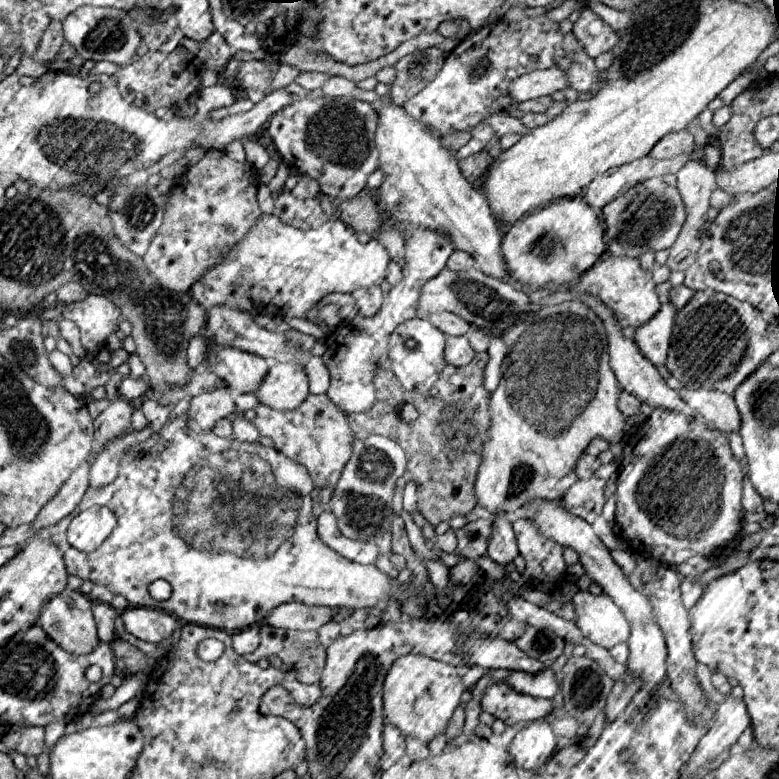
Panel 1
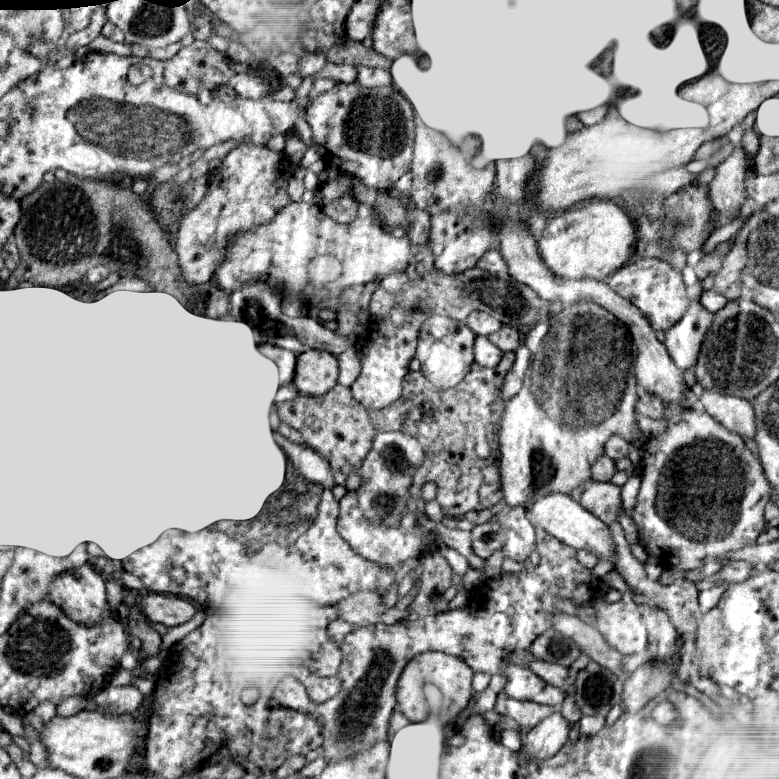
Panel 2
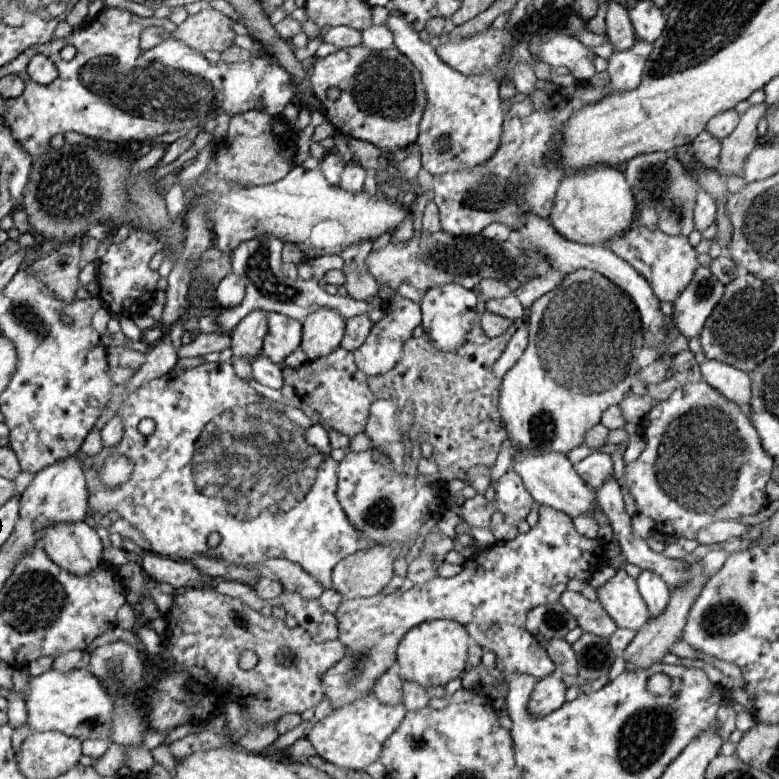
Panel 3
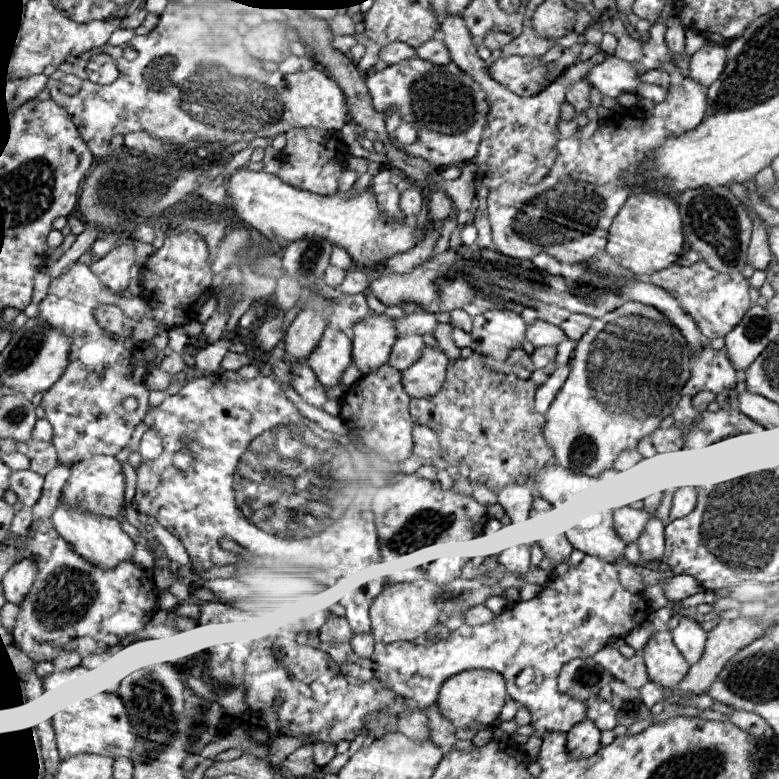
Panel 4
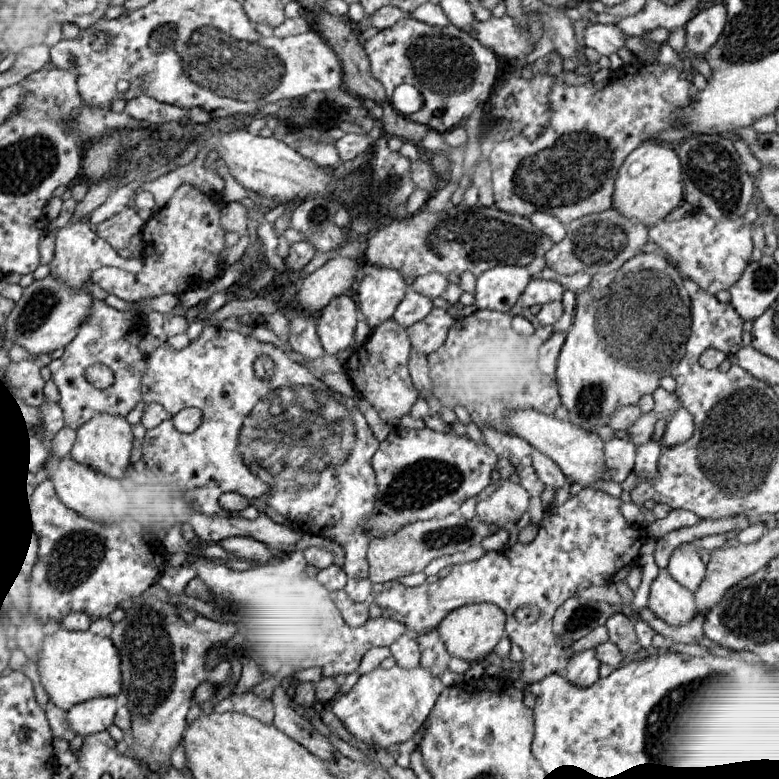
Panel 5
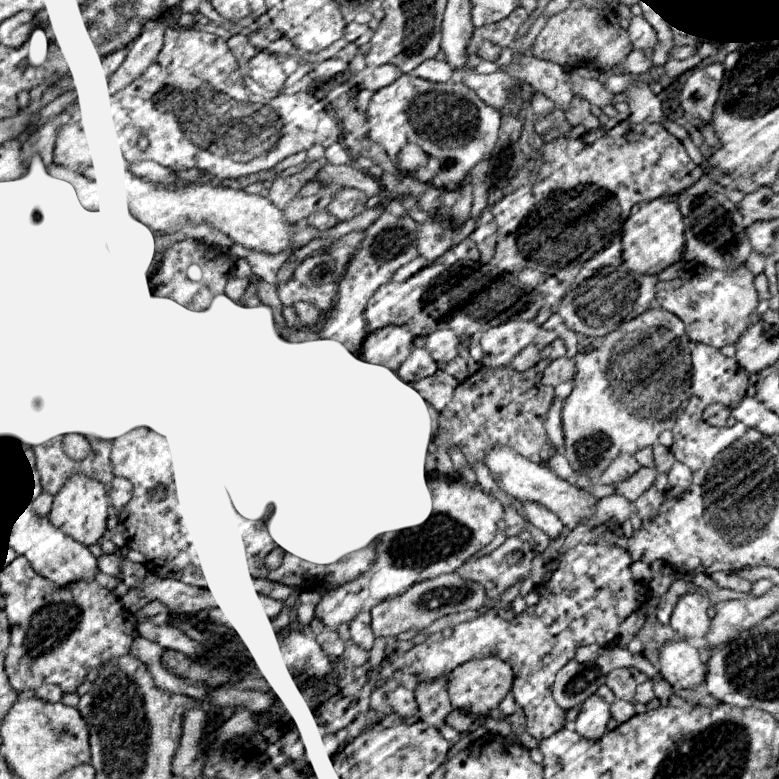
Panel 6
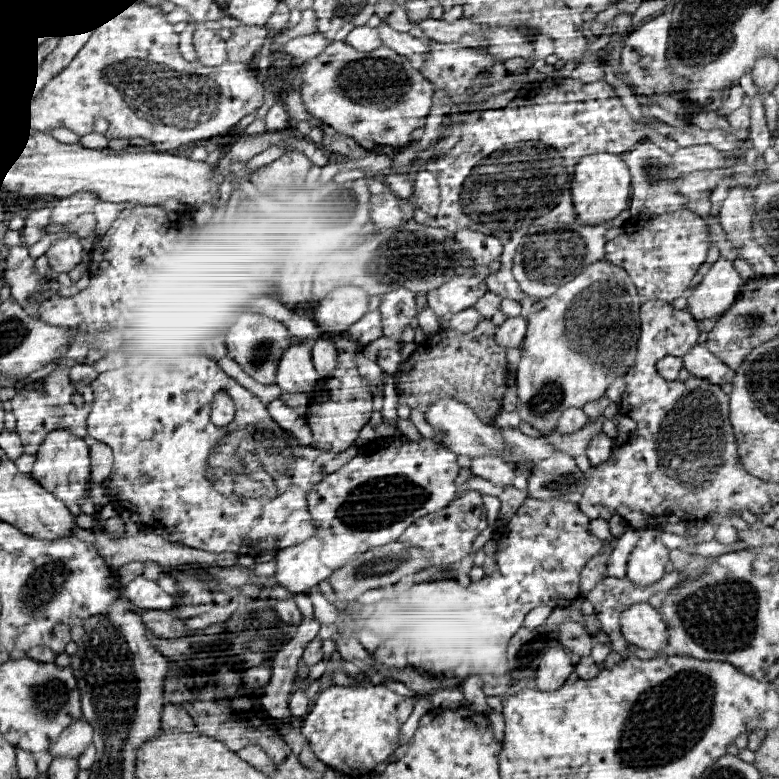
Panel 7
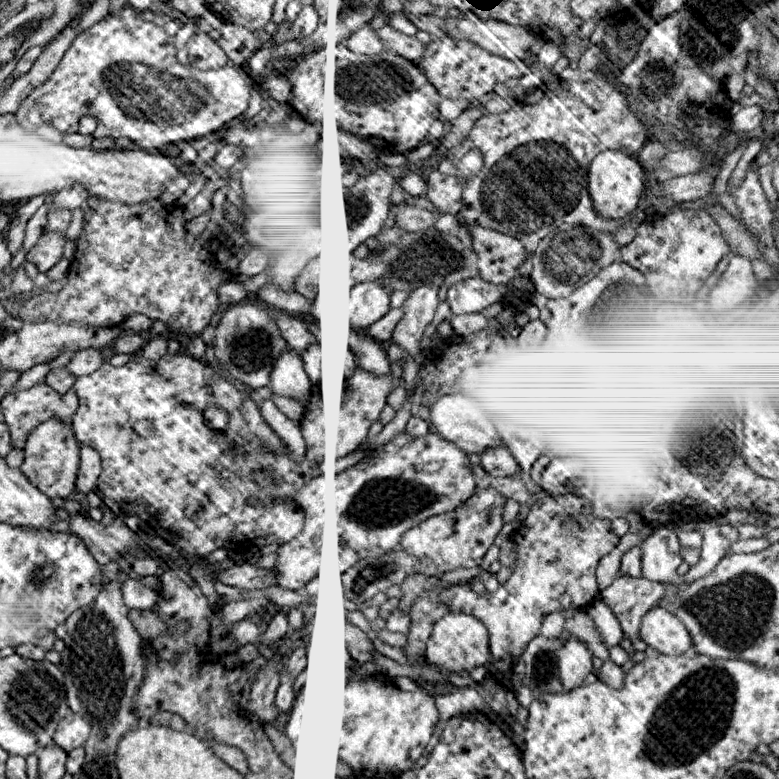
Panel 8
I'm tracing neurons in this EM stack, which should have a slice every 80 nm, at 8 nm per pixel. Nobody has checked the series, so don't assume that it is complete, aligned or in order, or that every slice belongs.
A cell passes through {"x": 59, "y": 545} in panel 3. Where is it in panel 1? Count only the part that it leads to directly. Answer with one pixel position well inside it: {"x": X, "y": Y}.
{"x": 69, "y": 618}

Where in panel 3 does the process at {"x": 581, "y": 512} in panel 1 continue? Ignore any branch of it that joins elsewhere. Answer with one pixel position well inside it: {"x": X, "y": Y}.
{"x": 596, "y": 469}

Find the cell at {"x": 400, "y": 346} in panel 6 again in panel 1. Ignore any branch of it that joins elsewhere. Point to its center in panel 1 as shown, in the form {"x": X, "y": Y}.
{"x": 286, "y": 387}

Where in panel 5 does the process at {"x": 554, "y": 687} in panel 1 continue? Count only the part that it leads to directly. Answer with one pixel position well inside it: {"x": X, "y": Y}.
{"x": 582, "y": 544}

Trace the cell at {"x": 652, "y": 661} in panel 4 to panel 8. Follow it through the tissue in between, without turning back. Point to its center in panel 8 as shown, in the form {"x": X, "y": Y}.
{"x": 661, "y": 629}

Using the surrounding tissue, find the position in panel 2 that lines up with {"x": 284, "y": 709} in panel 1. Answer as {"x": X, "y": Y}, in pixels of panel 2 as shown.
{"x": 297, "y": 699}

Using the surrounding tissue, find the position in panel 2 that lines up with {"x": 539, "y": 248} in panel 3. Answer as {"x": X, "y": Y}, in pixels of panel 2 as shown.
{"x": 533, "y": 280}

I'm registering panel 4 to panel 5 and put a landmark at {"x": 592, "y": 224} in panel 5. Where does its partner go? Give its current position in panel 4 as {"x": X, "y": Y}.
{"x": 591, "y": 269}

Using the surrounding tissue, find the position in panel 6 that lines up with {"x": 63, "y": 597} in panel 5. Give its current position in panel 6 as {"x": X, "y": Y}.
{"x": 35, "y": 670}

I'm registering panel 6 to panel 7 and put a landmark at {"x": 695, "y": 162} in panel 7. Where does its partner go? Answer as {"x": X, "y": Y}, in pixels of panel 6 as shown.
{"x": 750, "y": 210}

